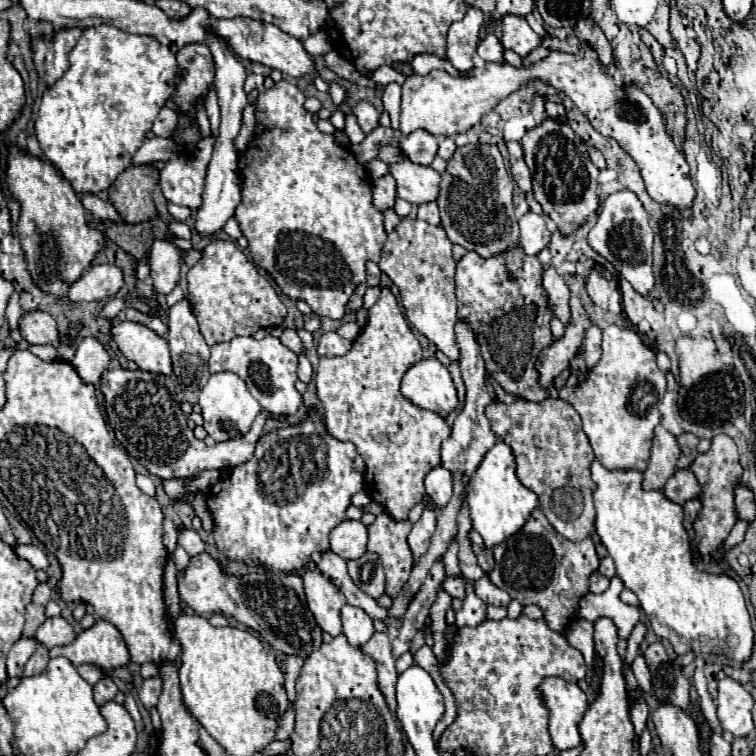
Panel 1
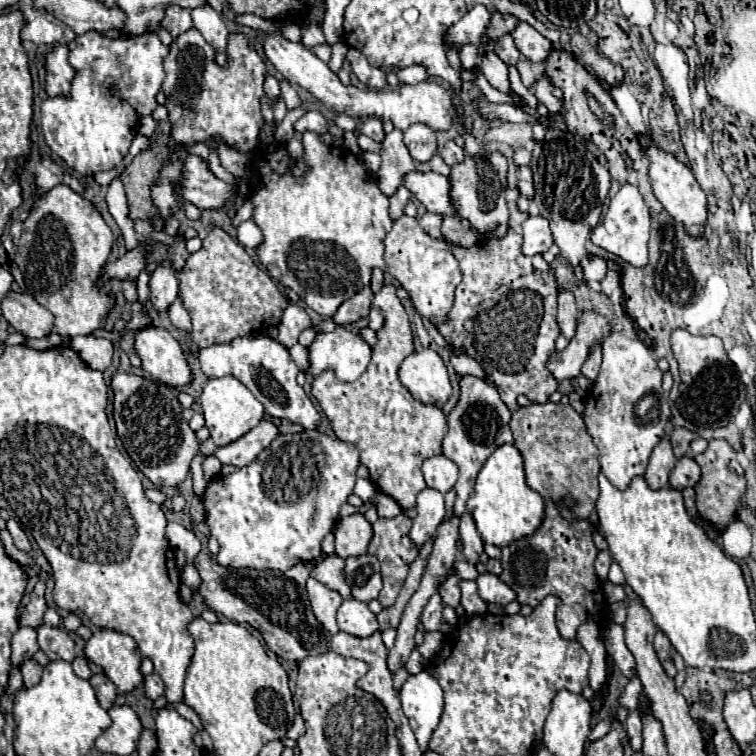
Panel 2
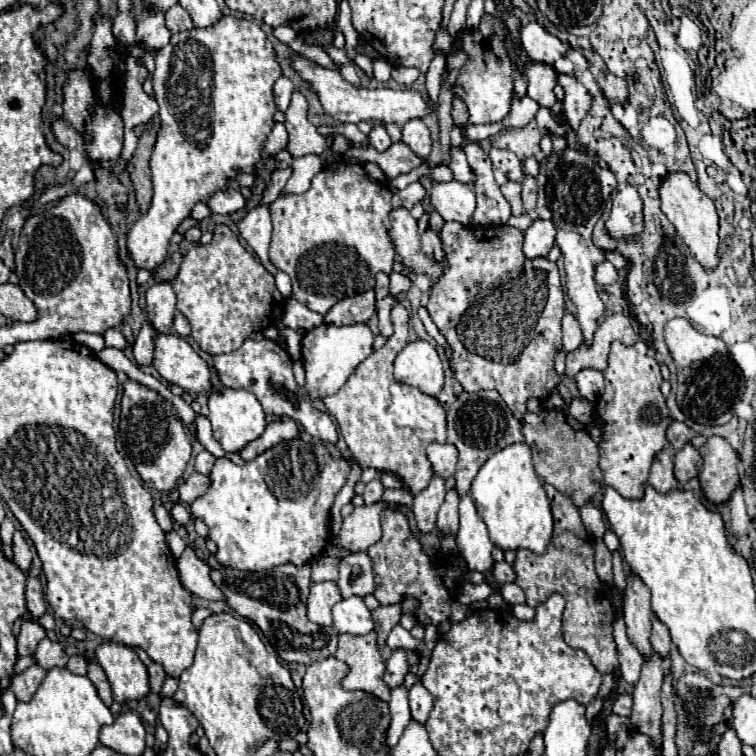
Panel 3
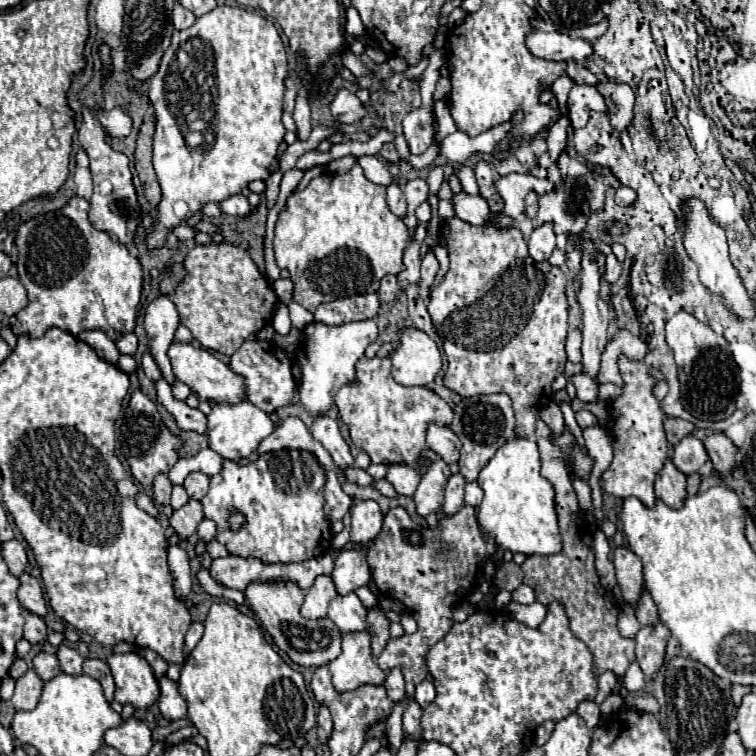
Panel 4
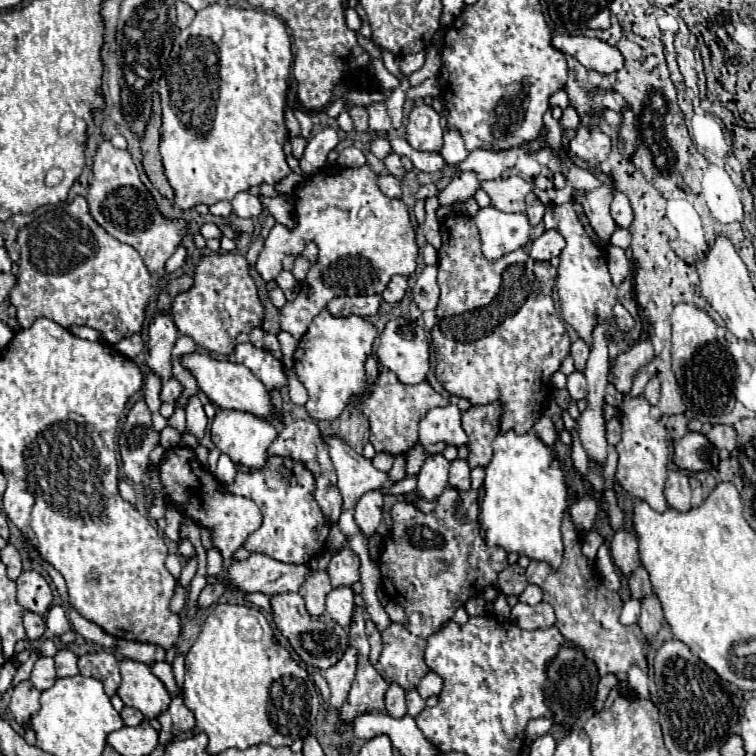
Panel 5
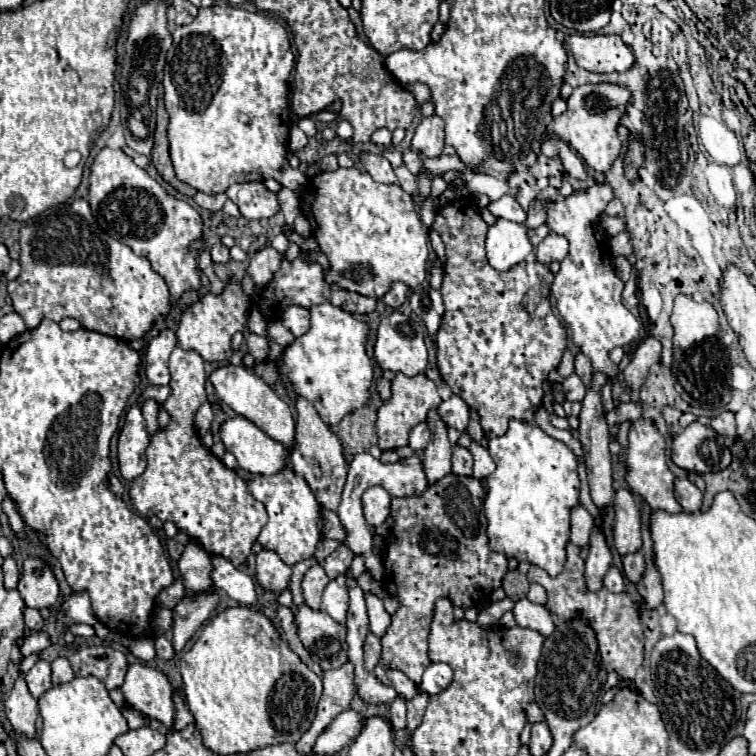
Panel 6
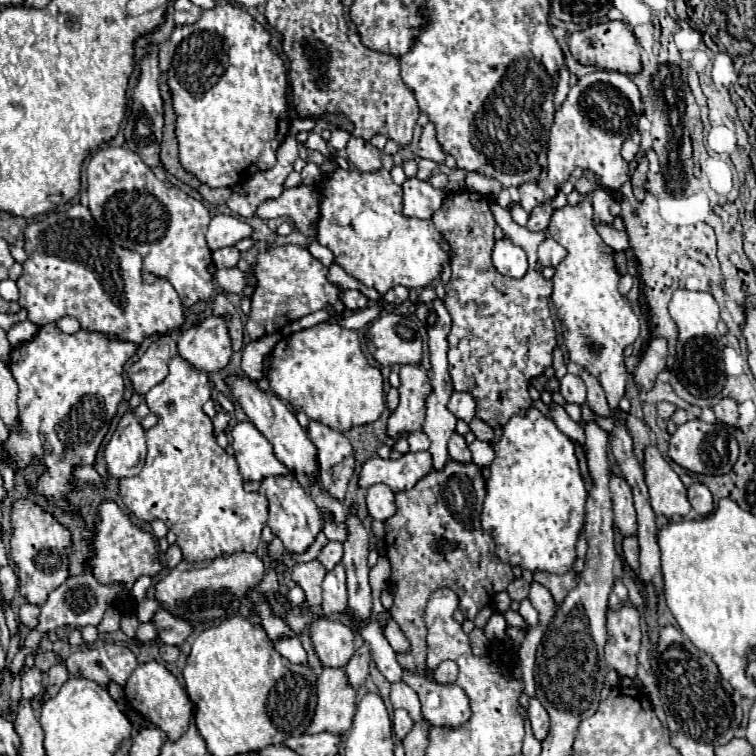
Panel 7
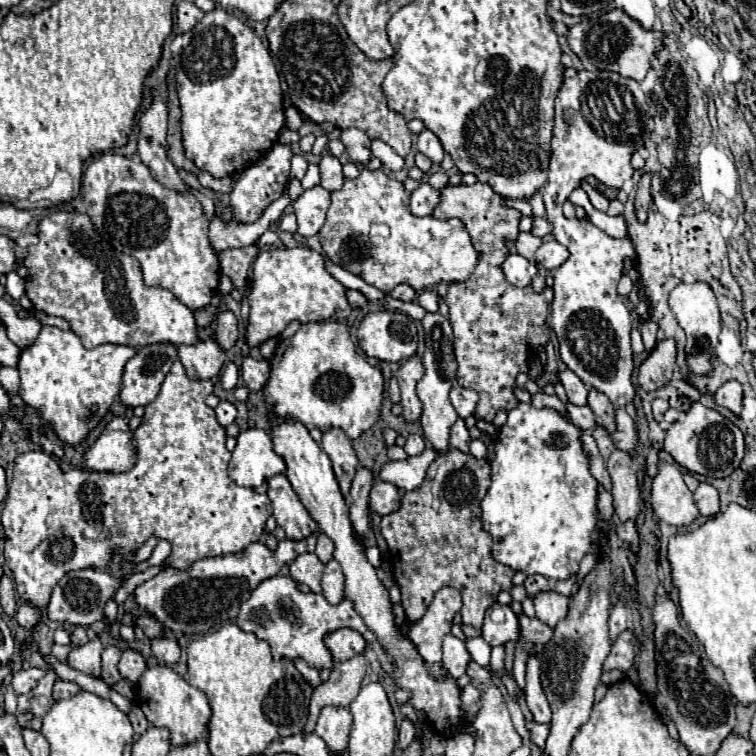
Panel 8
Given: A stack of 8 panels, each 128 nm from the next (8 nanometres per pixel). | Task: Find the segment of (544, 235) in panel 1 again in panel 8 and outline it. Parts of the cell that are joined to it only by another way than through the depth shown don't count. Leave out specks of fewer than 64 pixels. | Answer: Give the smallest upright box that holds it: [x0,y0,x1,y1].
[536,240,568,270]

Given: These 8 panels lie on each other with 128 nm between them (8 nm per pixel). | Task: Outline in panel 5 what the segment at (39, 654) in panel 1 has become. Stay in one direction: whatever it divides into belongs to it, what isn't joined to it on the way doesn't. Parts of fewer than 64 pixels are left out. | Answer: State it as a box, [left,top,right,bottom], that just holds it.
[10,680,40,726]

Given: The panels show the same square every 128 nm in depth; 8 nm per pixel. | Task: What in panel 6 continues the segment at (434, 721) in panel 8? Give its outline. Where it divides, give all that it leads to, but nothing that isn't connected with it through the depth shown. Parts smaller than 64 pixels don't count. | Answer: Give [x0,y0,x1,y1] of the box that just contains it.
[210,366,296,448]

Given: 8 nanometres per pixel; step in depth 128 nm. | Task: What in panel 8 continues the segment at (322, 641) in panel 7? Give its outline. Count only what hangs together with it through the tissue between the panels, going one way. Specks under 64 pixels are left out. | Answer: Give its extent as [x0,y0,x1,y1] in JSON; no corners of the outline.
[326,628,368,662]

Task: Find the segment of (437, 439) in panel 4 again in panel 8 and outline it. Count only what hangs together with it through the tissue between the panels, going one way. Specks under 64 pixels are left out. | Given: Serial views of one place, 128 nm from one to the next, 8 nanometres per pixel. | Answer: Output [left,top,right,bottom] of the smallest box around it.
[404,384,478,456]

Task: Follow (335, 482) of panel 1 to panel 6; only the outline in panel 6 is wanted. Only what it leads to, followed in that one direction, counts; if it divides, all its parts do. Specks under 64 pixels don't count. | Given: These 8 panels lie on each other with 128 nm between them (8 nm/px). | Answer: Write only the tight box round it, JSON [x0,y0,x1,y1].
[248,468,322,566]

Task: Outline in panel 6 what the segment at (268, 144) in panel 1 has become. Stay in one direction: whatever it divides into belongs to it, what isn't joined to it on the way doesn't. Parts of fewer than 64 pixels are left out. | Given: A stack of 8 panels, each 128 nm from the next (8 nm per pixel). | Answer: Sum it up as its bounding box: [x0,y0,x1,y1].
[246,168,430,336]

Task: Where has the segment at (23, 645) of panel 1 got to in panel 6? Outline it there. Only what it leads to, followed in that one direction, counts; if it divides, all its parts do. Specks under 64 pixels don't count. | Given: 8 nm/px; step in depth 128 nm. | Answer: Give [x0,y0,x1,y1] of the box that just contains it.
[24,608,44,632]

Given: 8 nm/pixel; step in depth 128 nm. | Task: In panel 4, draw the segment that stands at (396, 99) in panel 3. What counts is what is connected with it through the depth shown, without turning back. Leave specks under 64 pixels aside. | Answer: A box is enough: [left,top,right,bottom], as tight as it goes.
[330,90,366,124]

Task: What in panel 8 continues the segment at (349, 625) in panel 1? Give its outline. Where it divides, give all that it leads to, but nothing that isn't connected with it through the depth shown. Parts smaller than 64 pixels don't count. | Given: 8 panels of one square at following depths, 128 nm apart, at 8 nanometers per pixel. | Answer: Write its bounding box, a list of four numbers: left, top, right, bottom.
[322,560,344,604]

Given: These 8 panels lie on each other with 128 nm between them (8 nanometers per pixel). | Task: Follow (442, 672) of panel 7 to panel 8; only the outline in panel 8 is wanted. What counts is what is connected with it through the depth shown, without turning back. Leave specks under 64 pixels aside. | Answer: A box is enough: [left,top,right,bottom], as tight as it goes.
[442,634,472,678]

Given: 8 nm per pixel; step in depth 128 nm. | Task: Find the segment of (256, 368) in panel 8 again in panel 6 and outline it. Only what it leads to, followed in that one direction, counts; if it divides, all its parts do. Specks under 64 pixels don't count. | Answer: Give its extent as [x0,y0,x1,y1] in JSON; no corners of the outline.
[246,334,270,364]

